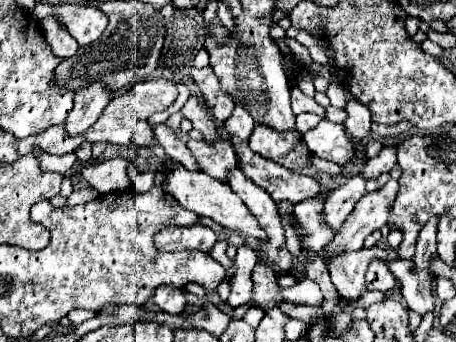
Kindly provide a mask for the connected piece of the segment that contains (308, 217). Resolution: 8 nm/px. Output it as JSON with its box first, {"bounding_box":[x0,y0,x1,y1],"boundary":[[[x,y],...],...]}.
{"bounding_box":[293,195,335,255],"boundary":[[[319,195],[319,197],[313,197],[313,199],[299,201],[295,205],[293,219],[295,219],[297,229],[303,231],[303,235],[299,235],[303,255],[321,251],[335,235],[335,231],[325,227],[325,223],[321,221],[323,201],[325,201],[325,195]]]}

